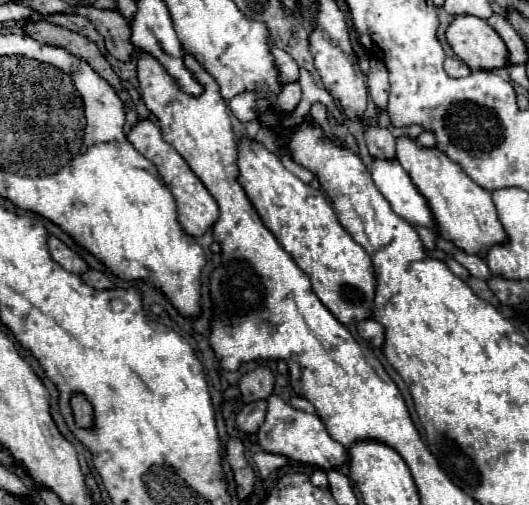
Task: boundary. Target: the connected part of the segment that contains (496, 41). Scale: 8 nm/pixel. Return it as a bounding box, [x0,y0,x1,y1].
[447,17,509,71]

